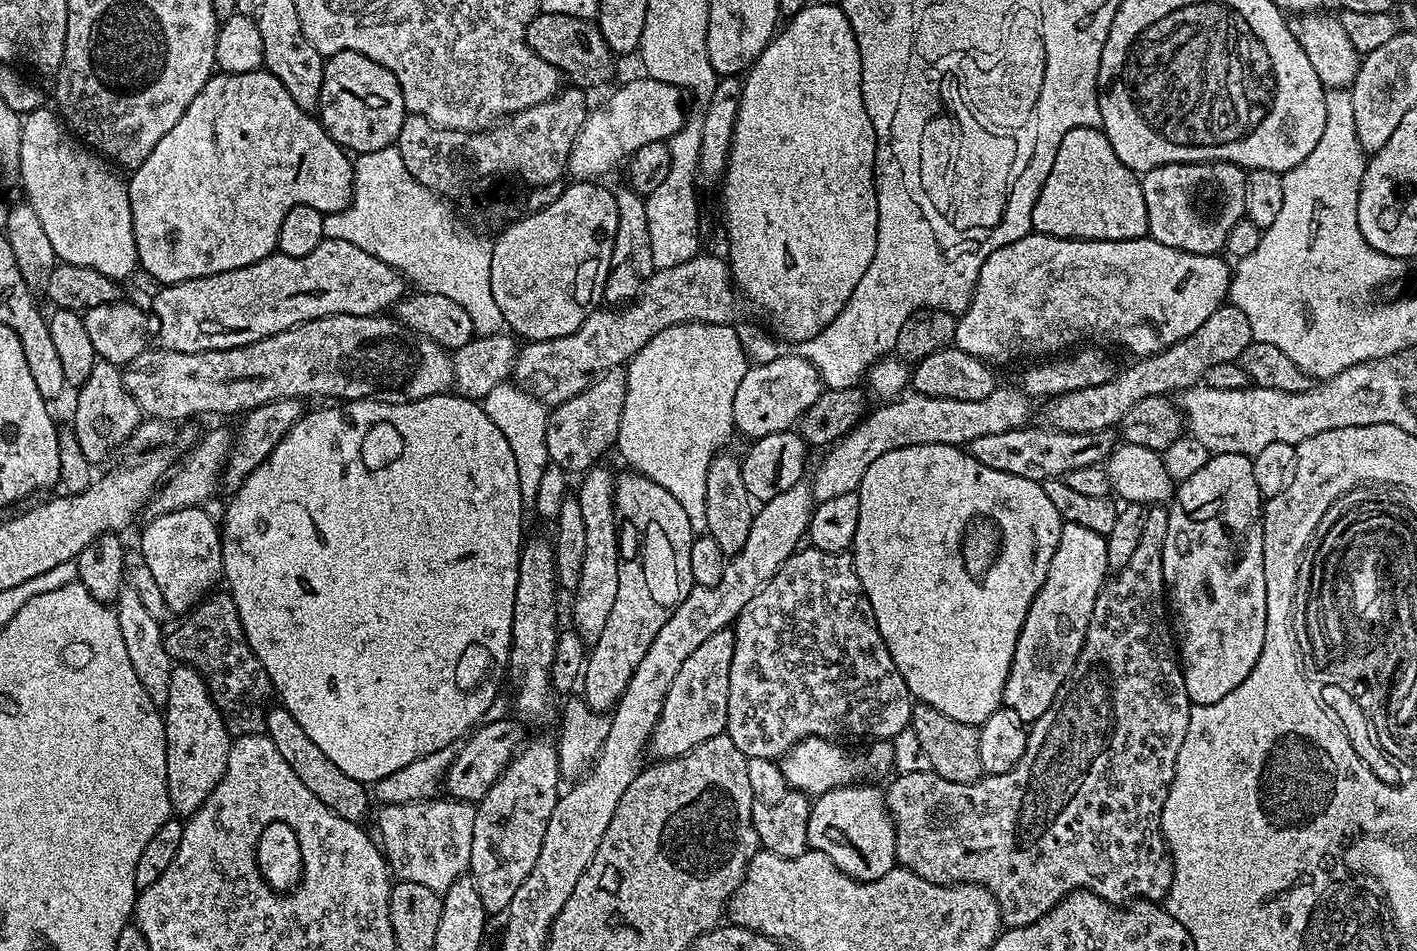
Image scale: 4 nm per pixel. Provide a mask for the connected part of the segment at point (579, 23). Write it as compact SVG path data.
M541 11L528 24L526 42L542 62L550 62L565 77L568 76L573 85L585 90L604 84L612 76L612 60L614 53L602 38L600 29L592 20L574 18L570 14L554 14Z

